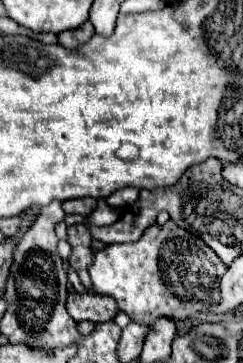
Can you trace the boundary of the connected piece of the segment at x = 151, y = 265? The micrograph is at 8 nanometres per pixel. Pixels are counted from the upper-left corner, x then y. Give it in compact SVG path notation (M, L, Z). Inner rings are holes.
M174 221L166 225L152 225L144 231L144 235L134 243L114 243L106 245L102 251L94 255L94 263L90 267L90 277L100 295L110 295L120 305L134 323L152 325L158 317L172 319L188 319L194 313L208 309L210 305L220 301L220 277L226 273L226 265L220 257L204 243L200 237L188 233L178 227Z

